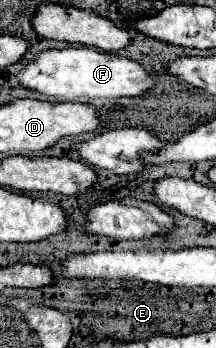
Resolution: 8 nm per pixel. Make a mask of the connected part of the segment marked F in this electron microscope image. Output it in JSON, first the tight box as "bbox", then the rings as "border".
{"bbox":[19,47,153,101],"border":[[[89,47],[45,49],[37,55],[37,59],[29,61],[23,67],[19,81],[27,89],[35,89],[39,93],[65,101],[81,101],[83,97],[85,101],[97,97],[137,97],[153,87],[151,77],[143,71],[139,63],[123,55],[105,53]]]}

